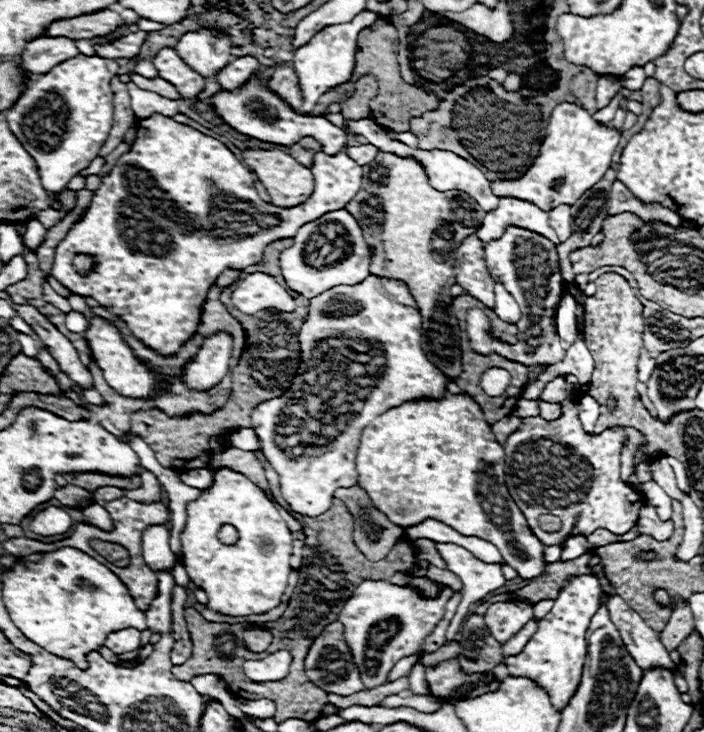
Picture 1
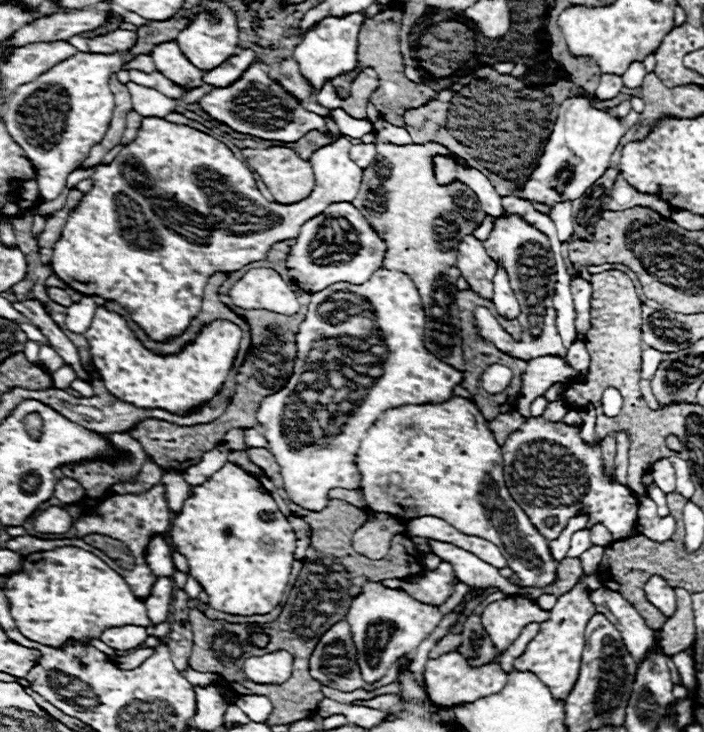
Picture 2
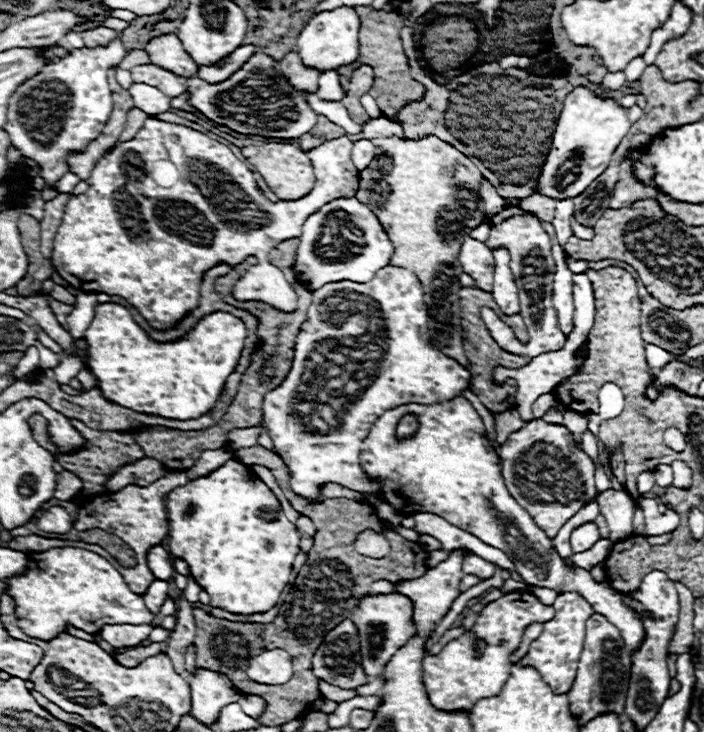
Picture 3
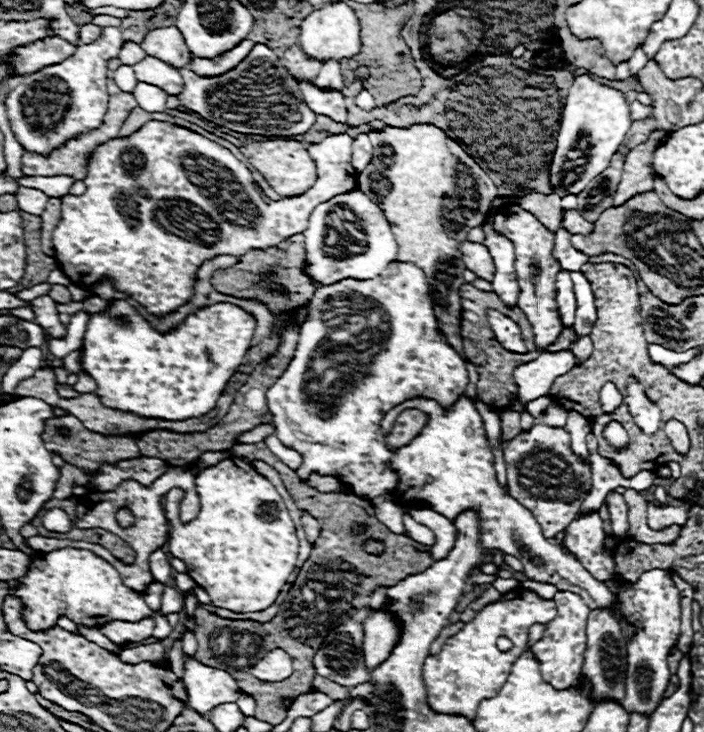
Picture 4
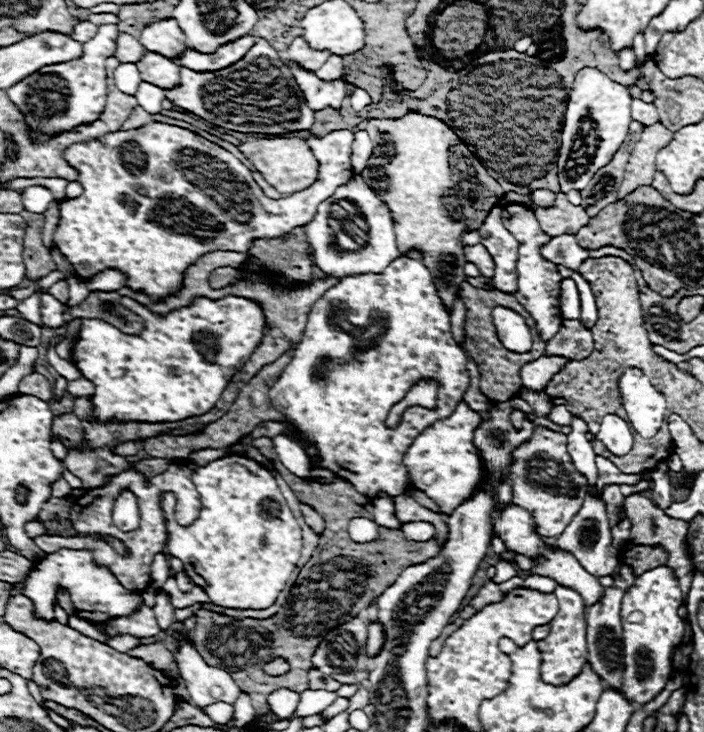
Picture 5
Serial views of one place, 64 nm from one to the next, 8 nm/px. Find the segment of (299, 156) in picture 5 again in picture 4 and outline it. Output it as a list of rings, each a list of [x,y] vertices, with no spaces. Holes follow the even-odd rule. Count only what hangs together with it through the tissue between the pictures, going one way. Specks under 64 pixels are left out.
[[[266,140],[266,142],[250,142],[240,148],[240,152],[250,160],[250,164],[266,178],[266,182],[282,196],[292,198],[310,190],[316,182],[316,166],[302,142],[296,140]]]

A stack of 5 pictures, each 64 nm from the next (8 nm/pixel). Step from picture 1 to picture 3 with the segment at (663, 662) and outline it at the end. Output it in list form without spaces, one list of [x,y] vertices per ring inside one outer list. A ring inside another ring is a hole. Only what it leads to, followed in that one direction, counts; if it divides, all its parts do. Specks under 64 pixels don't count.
[[[456,396],[442,404],[404,404],[388,410],[376,420],[368,434],[360,452],[360,466],[368,476],[380,480],[378,494],[366,498],[370,504],[380,500],[388,502],[400,514],[430,512],[442,516],[460,530],[502,550],[514,562],[524,584],[558,592],[580,590],[592,608],[620,630],[630,652],[642,646],[646,632],[640,614],[606,582],[594,582],[582,568],[568,570],[564,558],[552,548],[552,540],[546,538],[546,534],[532,522],[532,516],[510,496],[502,480],[500,456],[488,440],[482,418],[466,398]],[[404,414],[416,414],[418,430],[412,436],[398,440],[394,432]]]

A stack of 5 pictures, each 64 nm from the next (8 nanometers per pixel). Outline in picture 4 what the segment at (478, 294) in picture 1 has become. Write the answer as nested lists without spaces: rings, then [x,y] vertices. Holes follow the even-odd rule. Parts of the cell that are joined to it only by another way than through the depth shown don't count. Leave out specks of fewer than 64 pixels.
[[[464,240],[460,250],[462,250],[464,266],[468,270],[472,270],[478,278],[492,282],[492,278],[494,278],[494,262],[492,262],[492,256],[490,256],[488,248],[484,244]]]

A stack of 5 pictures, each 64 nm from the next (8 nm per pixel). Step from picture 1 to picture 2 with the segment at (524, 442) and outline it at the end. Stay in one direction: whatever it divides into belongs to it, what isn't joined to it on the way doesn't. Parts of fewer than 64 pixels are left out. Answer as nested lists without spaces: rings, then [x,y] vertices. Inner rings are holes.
[[[528,418],[520,426],[520,430],[508,436],[506,444],[502,446],[502,454],[504,454],[504,474],[508,482],[518,482],[518,484],[532,482],[532,502],[534,502],[532,506],[524,504],[524,500],[516,490],[510,490],[510,494],[546,540],[556,540],[560,532],[566,528],[568,520],[578,514],[589,515],[586,525],[588,529],[596,523],[606,526],[615,541],[626,538],[626,534],[634,528],[638,518],[638,500],[630,488],[616,482],[614,436],[606,436],[598,444],[586,444],[580,438],[580,426],[568,426],[564,422],[548,422],[544,418]],[[544,442],[550,442],[556,448],[556,452],[544,452]],[[536,496],[542,496],[538,498],[538,504],[536,504]],[[542,514],[556,516],[558,526],[546,528],[542,524]]]

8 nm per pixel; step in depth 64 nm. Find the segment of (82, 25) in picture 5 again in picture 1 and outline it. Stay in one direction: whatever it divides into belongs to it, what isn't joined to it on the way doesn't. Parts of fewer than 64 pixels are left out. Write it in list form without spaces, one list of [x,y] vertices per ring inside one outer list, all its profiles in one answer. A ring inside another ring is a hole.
[[[140,30],[136,34],[122,36],[122,38],[118,38],[112,44],[102,44],[102,46],[98,44],[94,48],[96,48],[96,54],[102,56],[102,58],[116,58],[116,60],[118,58],[134,58],[134,56],[138,56],[138,52],[140,52],[146,36],[148,36],[148,32]]]

